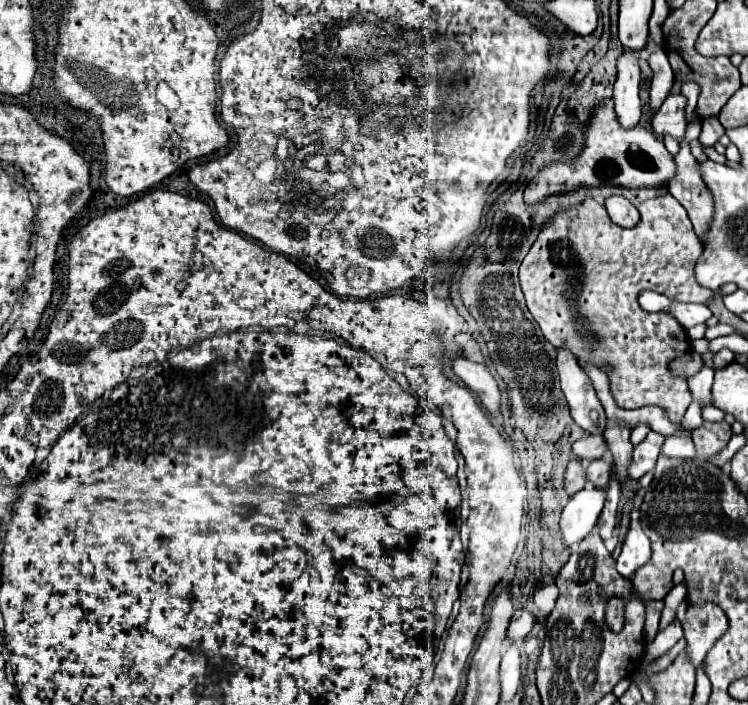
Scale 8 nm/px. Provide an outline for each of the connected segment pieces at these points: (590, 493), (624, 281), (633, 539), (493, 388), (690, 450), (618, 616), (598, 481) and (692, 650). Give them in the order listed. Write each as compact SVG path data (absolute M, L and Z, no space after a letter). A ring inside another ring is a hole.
M586 485L582 491L570 497L560 515L564 547L578 545L596 527L598 515L604 505L604 493L604 489L594 489L592 485Z
M662 195L644 201L638 211L642 219L634 229L616 227L608 217L606 207L592 197L556 213L542 225L538 239L520 265L518 279L528 311L554 347L566 345L580 363L594 363L596 367L602 367L604 363L612 365L612 373L608 375L610 391L622 409L658 405L668 413L672 423L680 423L692 403L692 395L688 383L668 371L668 363L690 351L690 339L672 315L642 311L638 305L638 293L652 289L674 297L676 301L708 303L712 291L700 287L694 277L694 267L702 253L702 241L694 233L684 207L672 195Z
M630 529L624 545L622 545L622 553L618 557L618 573L622 577L630 577L638 567L642 567L648 559L650 559L652 551L650 551L650 541L644 535L642 529Z
M456 357L452 361L452 371L464 381L464 385L468 385L482 401L482 405L496 417L500 419L500 389L498 383L494 381L494 377L490 375L490 371L486 369L486 365L480 363L472 363L464 357Z
M682 427L678 435L670 435L665 438L661 453L668 457L681 457L682 459L693 459L696 456L696 449L690 431Z
M608 599L608 603L606 603L606 621L604 623L614 633L622 631L622 625L624 625L624 603L620 603L620 599Z
M602 457L602 459L596 459L596 461L588 463L586 465L588 483L592 483L594 487L606 487L608 485L610 467L612 467L612 461L608 457Z
M682 601L678 607L678 621L688 641L688 657L696 667L704 661L710 647L728 631L728 617L714 603L692 605Z

